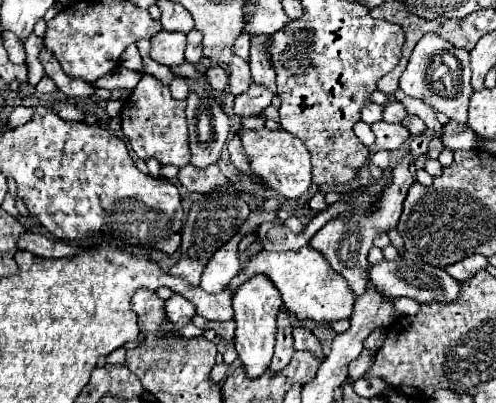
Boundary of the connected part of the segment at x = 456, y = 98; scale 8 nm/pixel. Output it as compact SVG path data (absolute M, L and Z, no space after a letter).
M436 34L422 36L410 56L408 68L400 78L400 90L412 98L424 100L436 112L444 112L448 118L468 126L468 102L474 92L470 86L470 54L466 54L466 50L450 46Z

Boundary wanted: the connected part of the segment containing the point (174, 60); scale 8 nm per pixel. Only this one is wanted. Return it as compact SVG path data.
M158 32L152 40L150 58L164 66L174 66L184 62L184 50L186 50L186 36L182 32Z

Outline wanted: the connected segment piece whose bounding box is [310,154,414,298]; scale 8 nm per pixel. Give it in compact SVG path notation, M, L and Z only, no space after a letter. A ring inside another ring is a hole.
M406 154L402 158L402 162L394 168L394 180L392 184L386 188L382 200L380 200L380 206L376 208L374 214L370 216L362 216L358 212L346 216L346 218L334 218L330 220L322 230L316 232L316 236L310 240L310 246L314 250L318 250L326 262L330 264L330 268L340 274L350 290L354 292L354 296L362 296L364 290L366 290L366 270L368 270L368 250L372 248L372 240L382 234L382 232L388 232L390 228L396 228L398 224L398 218L402 214L402 202L408 194L408 188L414 184L414 176L410 172L410 154Z

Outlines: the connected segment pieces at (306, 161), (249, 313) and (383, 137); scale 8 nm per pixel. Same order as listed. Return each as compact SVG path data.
M240 128L236 132L242 140L242 146L248 154L250 166L254 170L254 174L258 174L266 186L270 186L274 192L296 200L300 198L310 182L312 182L312 166L310 166L310 154L308 148L302 144L302 140L298 140L296 136L292 136L286 130L268 130L268 128L256 128L256 130L246 130Z
M258 274L258 278L250 278L250 282L246 282L238 288L238 294L232 298L232 306L234 306L236 322L238 322L236 340L234 340L238 358L246 370L248 378L258 378L266 372L266 368L270 366L270 360L272 360L274 338L276 338L276 314L280 312L280 306L282 306L280 294L266 276Z
M376 122L372 126L372 132L376 134L376 148L380 150L398 150L402 144L410 138L410 132L406 126L390 124L390 122Z

